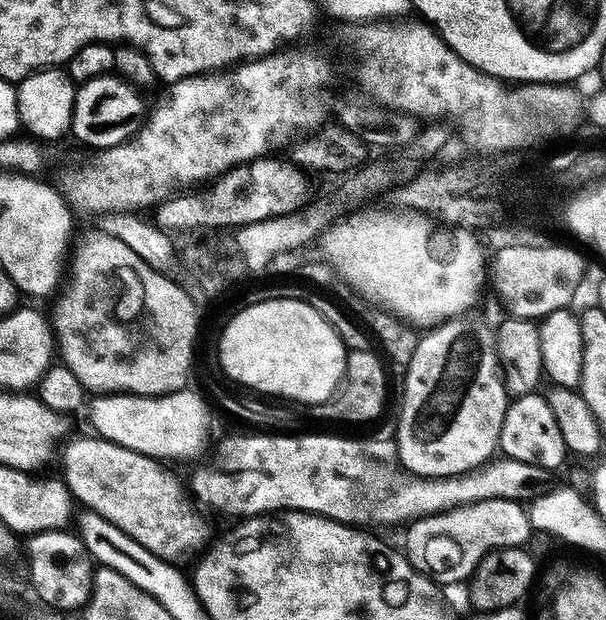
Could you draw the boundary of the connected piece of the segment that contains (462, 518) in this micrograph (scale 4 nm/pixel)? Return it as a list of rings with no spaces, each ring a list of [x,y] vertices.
[[[486,499],[478,503],[460,505],[457,509],[447,509],[445,513],[430,513],[426,517],[417,517],[407,526],[402,552],[419,573],[425,573],[433,581],[444,585],[456,585],[467,582],[478,563],[486,554],[495,549],[505,549],[515,545],[524,547],[527,537],[533,531],[529,521],[529,510],[519,501],[506,499]]]

